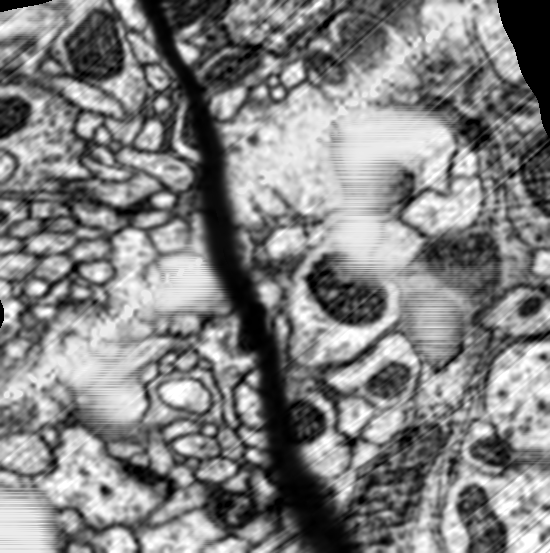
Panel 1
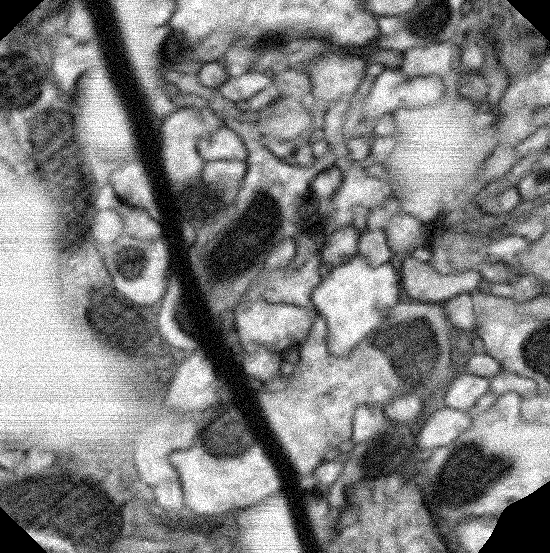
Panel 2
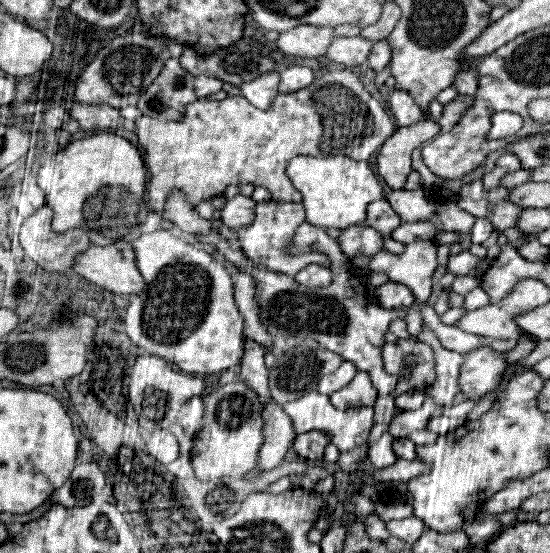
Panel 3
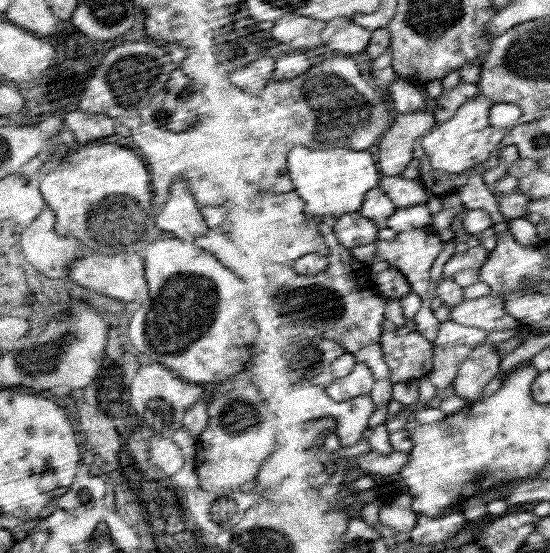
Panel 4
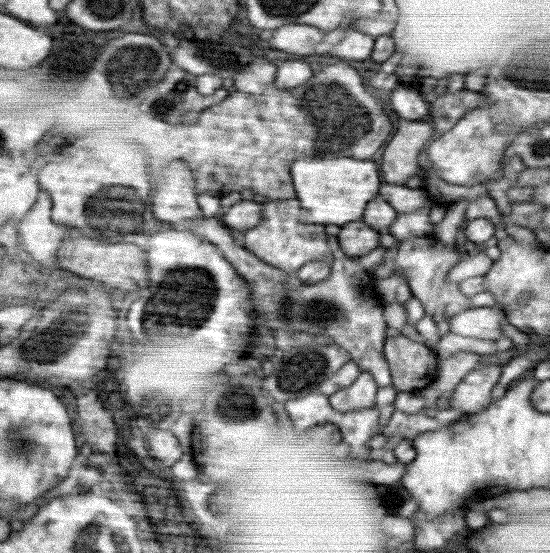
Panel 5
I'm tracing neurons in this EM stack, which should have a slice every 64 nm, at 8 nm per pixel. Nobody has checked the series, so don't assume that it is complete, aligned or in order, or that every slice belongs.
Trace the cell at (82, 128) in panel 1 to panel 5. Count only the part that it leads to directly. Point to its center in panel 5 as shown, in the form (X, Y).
(478, 80)

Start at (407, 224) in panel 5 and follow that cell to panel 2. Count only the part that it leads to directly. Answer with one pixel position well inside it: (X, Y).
(378, 218)

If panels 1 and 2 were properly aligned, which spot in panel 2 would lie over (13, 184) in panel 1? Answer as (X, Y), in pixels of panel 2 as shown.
(548, 208)

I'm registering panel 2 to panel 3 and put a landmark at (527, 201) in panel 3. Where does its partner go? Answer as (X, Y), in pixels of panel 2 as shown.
(494, 157)

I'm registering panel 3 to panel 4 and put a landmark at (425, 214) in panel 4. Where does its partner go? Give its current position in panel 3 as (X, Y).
(428, 223)

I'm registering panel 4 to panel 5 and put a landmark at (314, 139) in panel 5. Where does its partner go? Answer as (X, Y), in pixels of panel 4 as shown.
(311, 130)

